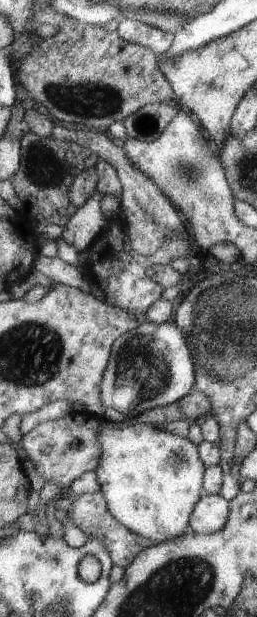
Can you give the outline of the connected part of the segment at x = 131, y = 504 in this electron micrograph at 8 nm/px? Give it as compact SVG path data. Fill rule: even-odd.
M106 419L99 441L105 455L95 473L111 515L135 535L150 539L155 544L183 537L190 529L191 518L200 499L206 495L207 468L200 458L199 445L153 424L115 423Z

